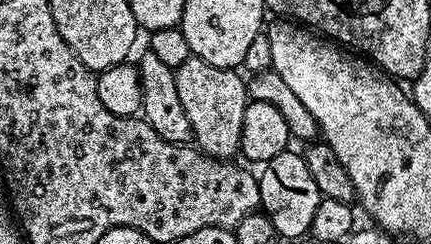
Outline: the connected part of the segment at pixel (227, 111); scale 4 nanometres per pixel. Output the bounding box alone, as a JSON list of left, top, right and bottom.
[175,57,249,160]

